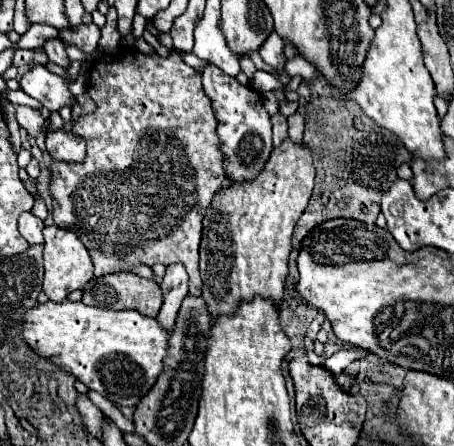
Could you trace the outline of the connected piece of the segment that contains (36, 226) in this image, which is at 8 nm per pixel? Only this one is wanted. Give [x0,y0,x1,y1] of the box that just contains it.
[18,211,44,245]

